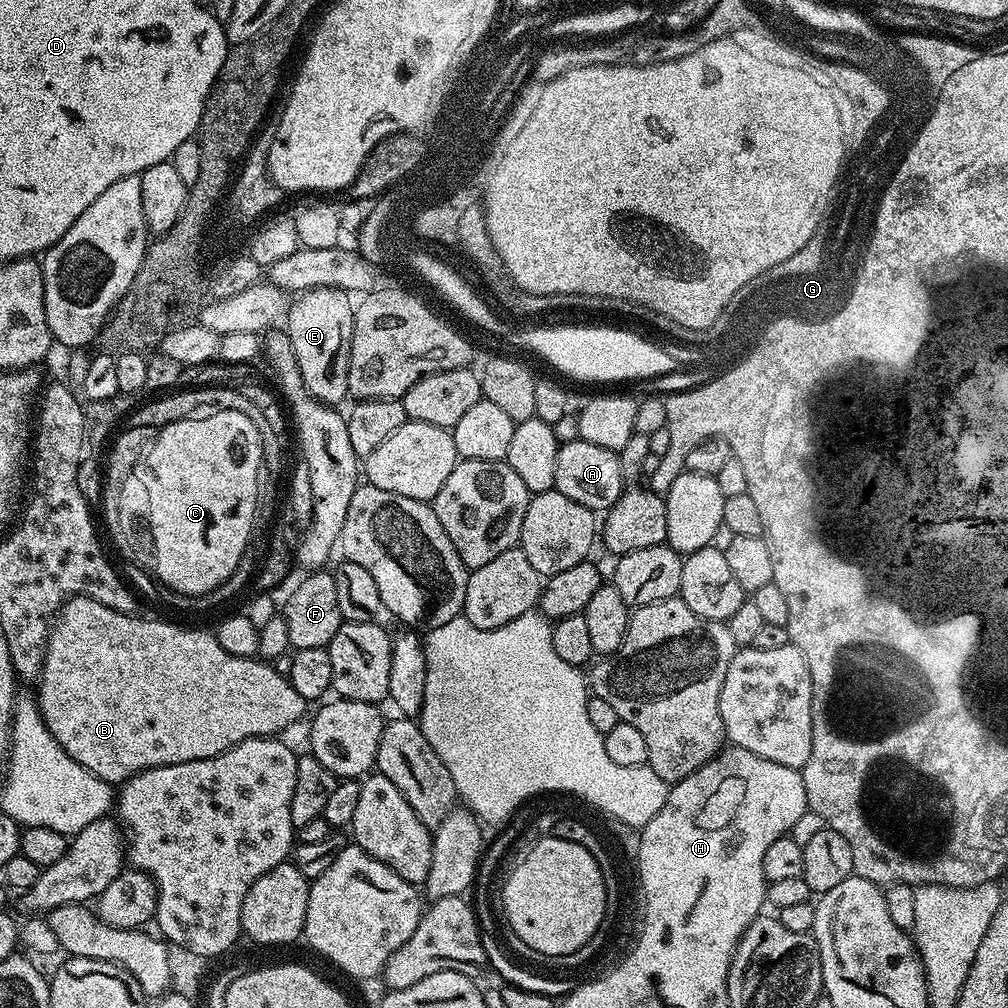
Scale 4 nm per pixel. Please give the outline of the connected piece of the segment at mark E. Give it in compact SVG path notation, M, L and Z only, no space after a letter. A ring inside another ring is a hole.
M340 288L308 289L289 305L284 331L290 338L303 384L308 393L329 406L338 406L349 395L349 342L353 336L355 303Z

